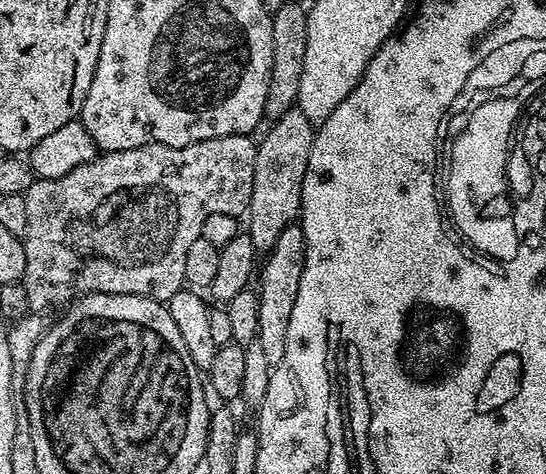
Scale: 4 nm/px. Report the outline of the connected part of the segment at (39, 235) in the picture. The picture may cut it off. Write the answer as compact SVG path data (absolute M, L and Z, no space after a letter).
M243 133L223 135L215 139L207 139L199 143L191 143L176 149L170 145L144 145L134 149L124 149L114 153L102 152L93 160L75 167L75 171L67 171L67 175L59 175L59 179L35 179L25 192L27 199L27 231L23 238L27 251L27 271L23 284L27 291L29 308L33 311L53 309L56 305L65 307L74 299L87 293L122 293L123 295L143 295L162 303L168 303L171 295L175 295L185 285L183 266L187 259L187 251L191 243L201 236L201 228L207 215L222 213L240 218L251 203L251 191L255 183L255 155L257 142Z

